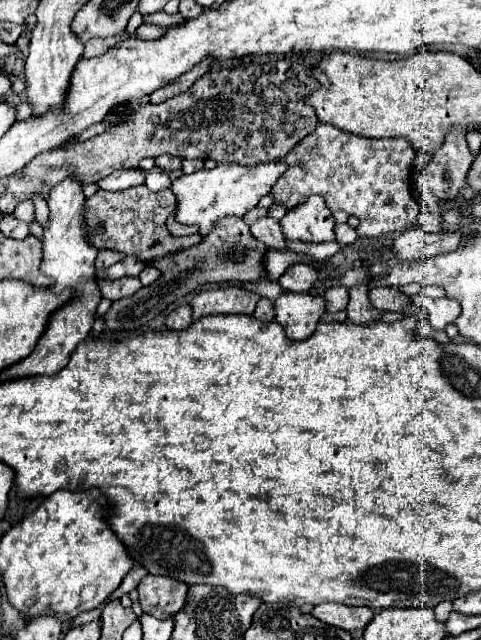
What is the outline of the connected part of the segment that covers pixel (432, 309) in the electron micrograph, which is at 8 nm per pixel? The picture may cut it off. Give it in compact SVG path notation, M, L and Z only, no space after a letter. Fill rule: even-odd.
M416 294L412 300L416 307L426 310L428 321L432 322L432 326L436 330L444 330L448 324L454 323L460 314L458 300L454 300L454 298L444 296L433 300L426 298L424 294Z

